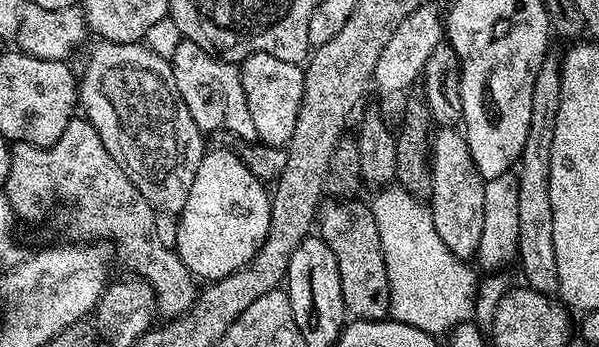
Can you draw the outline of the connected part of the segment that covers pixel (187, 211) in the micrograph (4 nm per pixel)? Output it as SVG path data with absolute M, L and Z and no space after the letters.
M231 147L205 151L202 162L198 162L186 206L178 213L176 253L193 277L204 282L226 278L258 254L268 233L269 215L270 192L265 181L258 179Z

